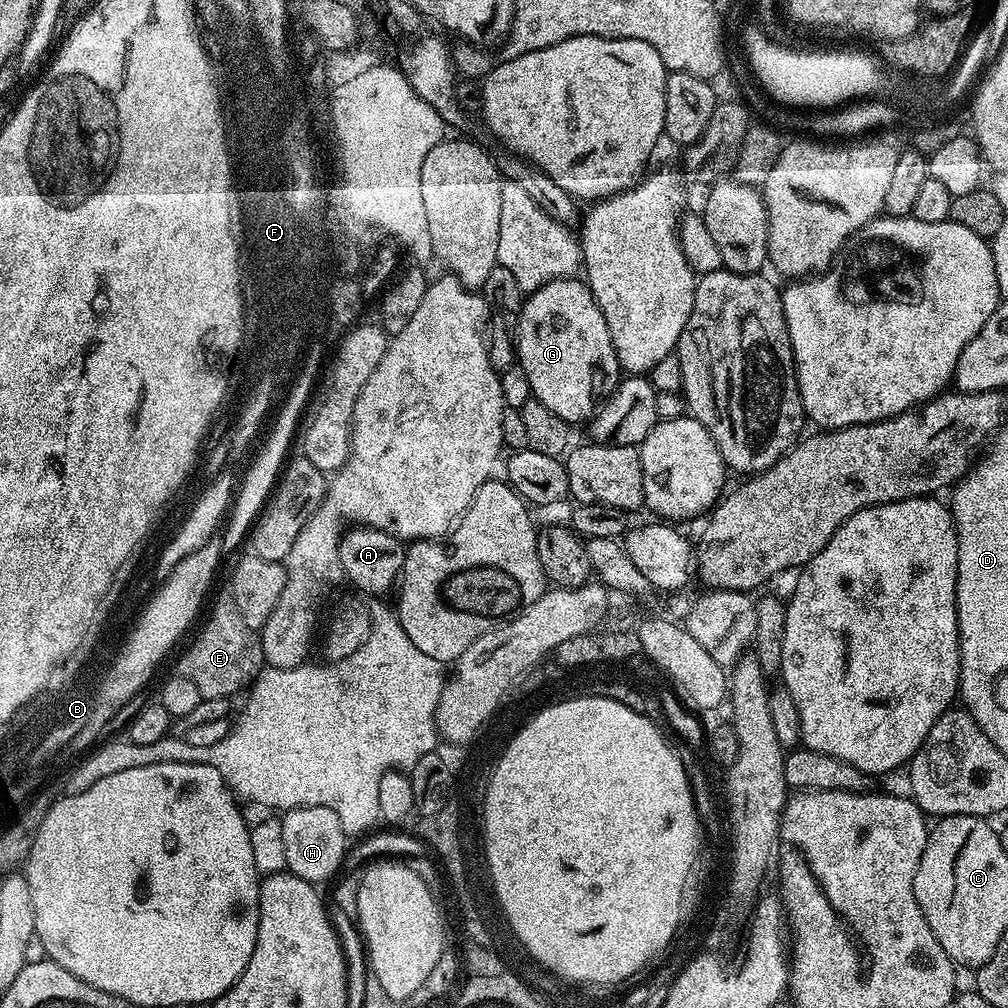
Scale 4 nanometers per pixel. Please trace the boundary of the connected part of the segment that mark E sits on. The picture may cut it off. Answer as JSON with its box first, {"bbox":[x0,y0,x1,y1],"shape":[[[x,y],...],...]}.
{"bbox":[181,590,265,700],"shape":[[[224,590],[224,593],[216,600],[204,629],[196,636],[196,641],[188,648],[188,653],[181,658],[182,675],[190,678],[194,686],[198,686],[198,694],[205,700],[210,698],[232,698],[235,692],[243,693],[251,685],[252,681],[260,675],[265,667],[264,648],[260,645],[260,633],[255,628],[246,626],[242,614],[238,614],[238,606],[234,602],[231,591]]]}

